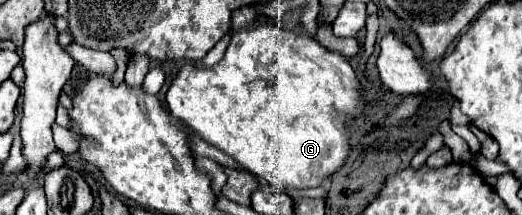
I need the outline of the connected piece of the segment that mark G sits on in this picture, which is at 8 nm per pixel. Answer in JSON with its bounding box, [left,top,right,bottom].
[166,24,362,188]

